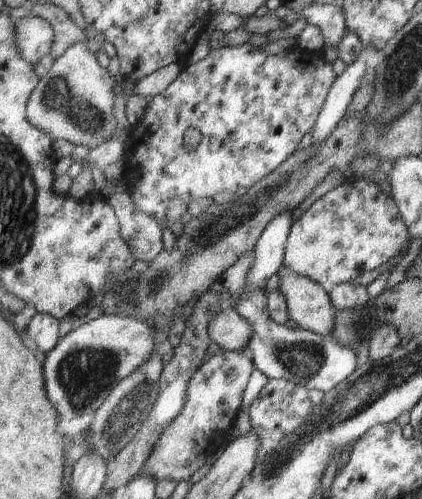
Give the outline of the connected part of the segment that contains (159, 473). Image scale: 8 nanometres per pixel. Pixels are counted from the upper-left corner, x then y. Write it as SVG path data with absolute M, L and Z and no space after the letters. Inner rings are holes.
M222 349L207 358L189 380L184 410L161 434L143 470L151 473L156 481L168 479L178 483L184 480L188 482L202 466L206 466L208 458L232 436L228 432L234 430L246 387L256 369L245 349Z

